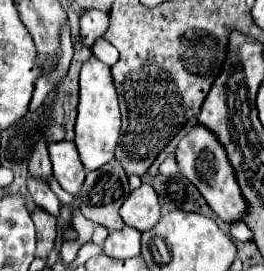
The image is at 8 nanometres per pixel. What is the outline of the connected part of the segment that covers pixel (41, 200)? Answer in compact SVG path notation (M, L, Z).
M28 179L28 191L30 191L30 195L32 195L38 209L48 211L52 217L60 217L62 205L60 205L58 197L52 193L52 189L48 185L44 185L36 179Z

